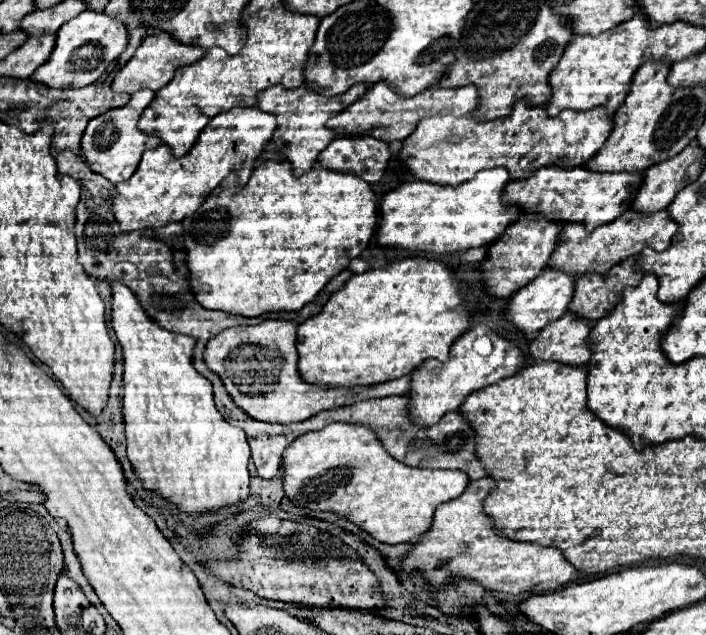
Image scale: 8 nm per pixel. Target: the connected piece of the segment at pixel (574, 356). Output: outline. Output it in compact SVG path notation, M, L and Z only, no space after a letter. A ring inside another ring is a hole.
M566 312L562 318L550 322L538 336L530 342L530 354L534 360L562 362L568 366L586 366L590 360L588 334L592 322Z

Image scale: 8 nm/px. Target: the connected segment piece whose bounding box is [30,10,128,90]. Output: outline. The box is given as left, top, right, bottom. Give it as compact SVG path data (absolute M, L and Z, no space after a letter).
M84 10L68 24L64 24L56 34L56 46L46 64L42 64L36 74L30 76L32 82L44 82L44 86L52 88L84 88L100 78L104 68L114 62L128 44L128 30L126 26L106 16L104 12L96 14L92 10Z

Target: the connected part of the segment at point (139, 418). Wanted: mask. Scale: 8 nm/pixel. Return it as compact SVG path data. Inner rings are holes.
M112 284L112 330L124 352L124 398L122 412L128 440L128 460L142 488L168 500L190 516L218 512L224 506L240 504L250 496L248 460L250 446L242 428L230 426L214 406L212 384L192 366L194 338L160 328L136 302L124 284Z

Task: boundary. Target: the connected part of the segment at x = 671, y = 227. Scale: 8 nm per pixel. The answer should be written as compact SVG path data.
M626 210L620 218L616 218L610 224L598 226L590 234L582 224L566 224L560 232L556 250L552 252L552 258L548 260L548 268L564 270L570 274L588 274L598 272L606 274L616 262L624 262L624 258L638 256L644 248L652 248L656 252L662 252L670 246L672 236L676 234L678 226L674 220L670 220L666 210L654 212L654 214L642 214L636 210Z

